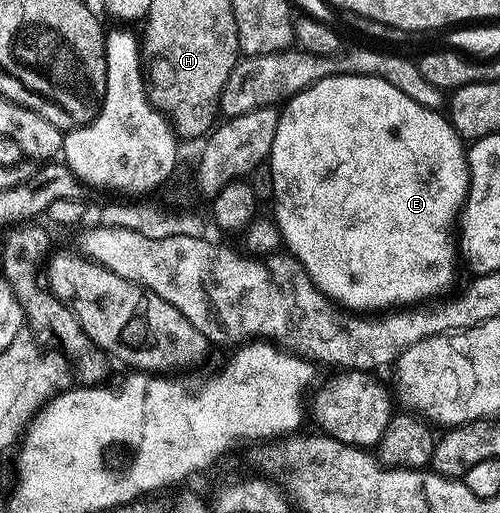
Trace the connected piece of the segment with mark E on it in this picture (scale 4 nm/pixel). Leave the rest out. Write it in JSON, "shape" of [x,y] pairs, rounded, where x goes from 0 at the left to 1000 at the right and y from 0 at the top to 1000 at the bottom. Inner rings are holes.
{"shape":[[[690,140],[662,144],[658,152],[610,168],[562,209],[552,242],[552,273],[544,273],[544,296],[536,310],[540,363],[548,368],[544,423],[564,454],[570,485],[580,485],[574,489],[610,522],[632,561],[702,608],[778,608],[790,598],[844,593],[882,575],[890,567],[884,563],[908,542],[912,472],[906,462],[900,466],[900,446],[906,441],[910,446],[912,427],[932,392],[932,376],[940,372],[940,318],[928,273],[900,248],[894,224],[876,218],[858,207],[842,207],[824,195],[824,187],[800,179],[800,172],[784,172],[776,156]]]}

